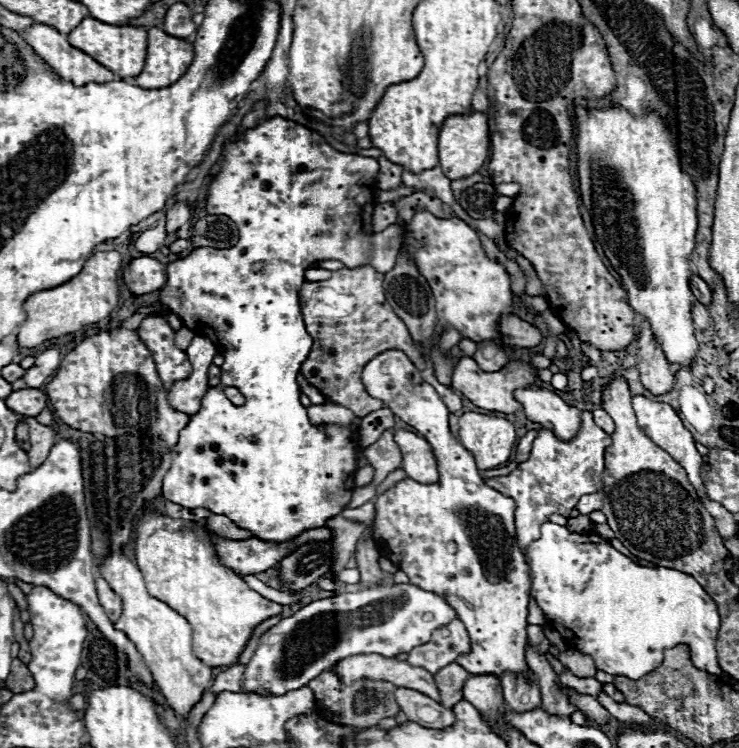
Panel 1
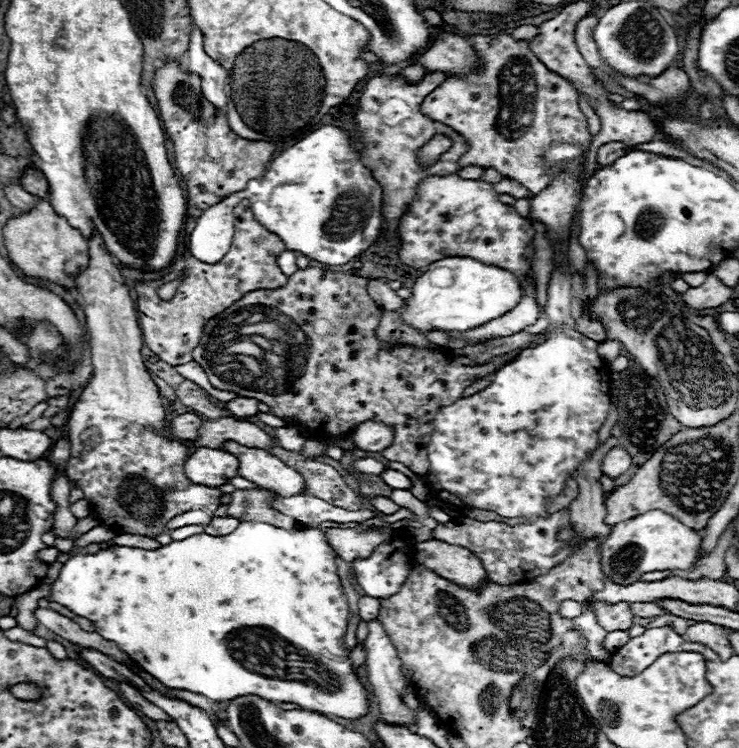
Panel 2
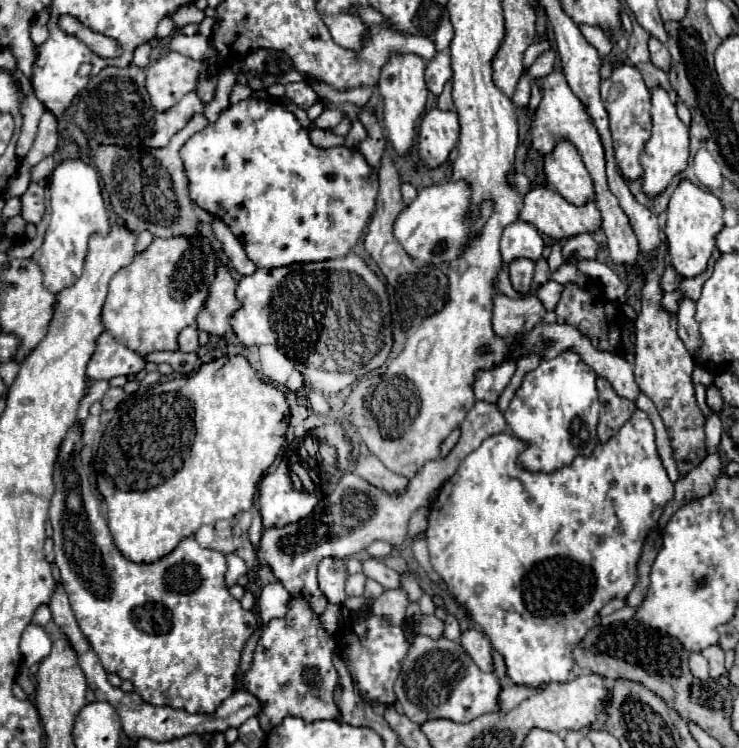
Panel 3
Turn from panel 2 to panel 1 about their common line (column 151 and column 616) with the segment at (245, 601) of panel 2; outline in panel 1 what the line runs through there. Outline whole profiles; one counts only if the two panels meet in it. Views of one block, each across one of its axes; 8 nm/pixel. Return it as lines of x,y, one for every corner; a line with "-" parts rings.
544,522
540,530
542,536
528,546
532,598
538,602
552,628
558,630
572,648
592,656
598,670
604,670
612,676
622,674
630,680
638,680
662,664
664,650
686,644
690,646
692,662
696,668
716,676
722,674
714,650
716,632
720,630
718,608
692,576
670,568
638,566
614,550
608,540
592,532
574,534
566,526
552,522

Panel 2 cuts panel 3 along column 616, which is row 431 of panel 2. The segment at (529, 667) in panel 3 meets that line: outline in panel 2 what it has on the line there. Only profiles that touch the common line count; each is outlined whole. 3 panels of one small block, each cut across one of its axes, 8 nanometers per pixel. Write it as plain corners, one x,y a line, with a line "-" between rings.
554,144
546,150
546,166
556,166
564,160
580,156
576,172
562,172
550,180
550,184
530,198
530,218
546,226
546,234
556,248
556,268
548,286
546,316
554,326
550,340
536,348
522,350
518,360
506,364
492,376
492,384
470,398
460,398
454,404
440,408
434,416
434,432
426,444
430,472
426,482
432,486
436,498
452,506
468,506
480,510
492,510
504,518
546,518
546,498
562,492
566,478
586,458
590,450
598,446
598,430
604,424
610,408
610,374
608,364
596,354
598,342
582,336
574,330
574,318
570,314
570,270
566,248
570,240
572,218
578,214
580,192
584,188
580,170
586,160
586,152
580,144

